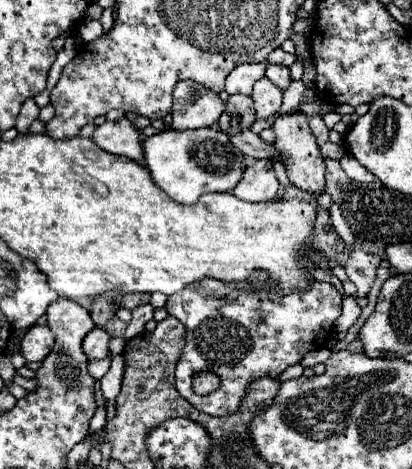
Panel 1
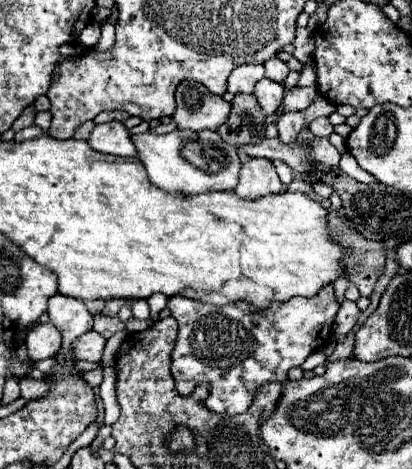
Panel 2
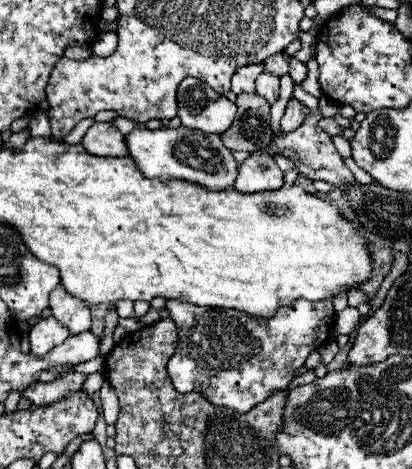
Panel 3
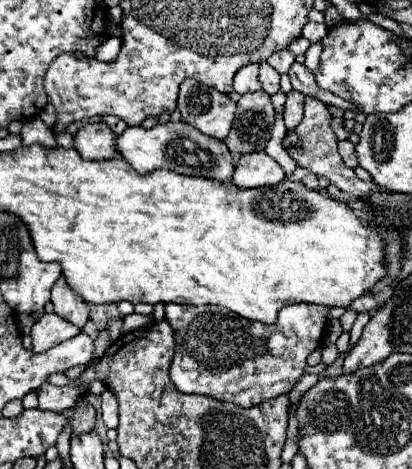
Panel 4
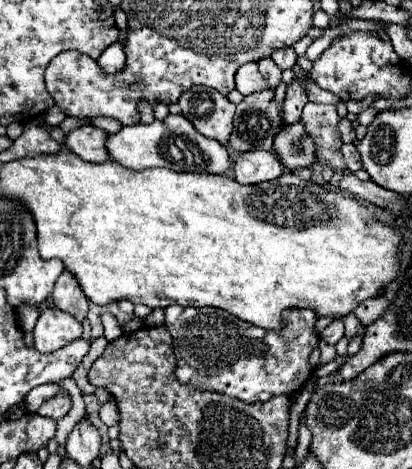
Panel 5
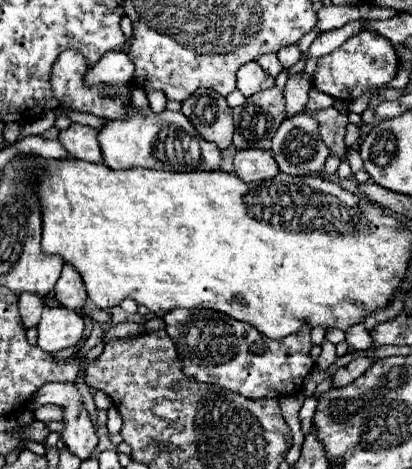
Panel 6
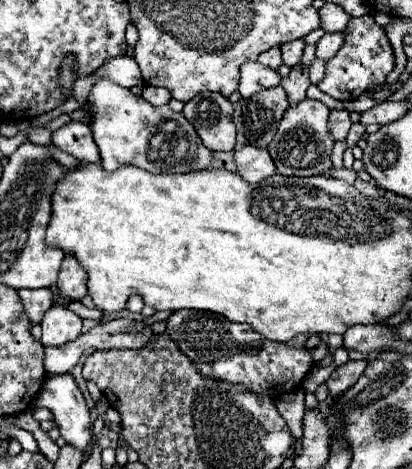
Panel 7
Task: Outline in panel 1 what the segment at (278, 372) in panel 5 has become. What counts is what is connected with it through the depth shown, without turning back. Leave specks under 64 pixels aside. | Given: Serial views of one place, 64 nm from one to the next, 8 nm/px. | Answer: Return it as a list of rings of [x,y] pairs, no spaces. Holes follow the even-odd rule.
[[[202,278],[194,286],[188,286],[180,290],[178,294],[168,296],[166,310],[168,314],[176,316],[186,326],[186,348],[182,352],[182,358],[176,366],[176,388],[178,392],[200,412],[210,416],[228,416],[236,412],[240,398],[244,396],[246,386],[260,378],[260,376],[272,376],[278,378],[288,366],[298,364],[306,352],[318,350],[324,346],[328,334],[332,332],[332,326],[336,318],[340,316],[342,308],[342,294],[328,282],[312,280],[306,290],[300,292],[274,292],[274,288],[256,288],[252,280],[244,280],[240,284],[216,280],[216,278]],[[200,370],[212,370],[220,376],[220,388],[212,394],[198,396],[192,390],[192,374]]]

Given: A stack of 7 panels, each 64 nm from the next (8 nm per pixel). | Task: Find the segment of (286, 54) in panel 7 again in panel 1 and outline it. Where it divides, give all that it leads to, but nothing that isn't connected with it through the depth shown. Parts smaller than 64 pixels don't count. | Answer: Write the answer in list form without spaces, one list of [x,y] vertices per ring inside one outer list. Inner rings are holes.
[[[268,64],[266,66],[266,76],[280,88],[280,90],[288,90],[292,78],[290,78],[290,70],[286,66],[278,66],[278,64]]]

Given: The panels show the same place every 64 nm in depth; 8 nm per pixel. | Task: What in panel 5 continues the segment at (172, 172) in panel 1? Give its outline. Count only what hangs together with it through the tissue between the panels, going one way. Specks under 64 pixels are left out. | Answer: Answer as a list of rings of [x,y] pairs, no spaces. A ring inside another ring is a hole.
[[[168,116],[164,122],[154,120],[152,124],[122,126],[118,134],[110,134],[106,140],[110,158],[128,166],[132,170],[148,170],[154,166],[170,168],[176,172],[206,172],[206,174],[226,174],[230,168],[230,156],[226,146],[218,140],[202,136],[186,118]],[[178,136],[178,138],[174,138]],[[182,136],[182,138],[180,138]],[[180,140],[180,142],[176,142]]]

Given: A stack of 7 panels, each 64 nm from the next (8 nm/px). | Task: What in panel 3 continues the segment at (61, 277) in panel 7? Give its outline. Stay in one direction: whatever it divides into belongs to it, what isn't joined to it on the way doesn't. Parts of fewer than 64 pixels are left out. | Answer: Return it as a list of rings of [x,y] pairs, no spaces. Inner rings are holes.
[[[58,286],[56,292],[52,292],[50,310],[52,310],[52,316],[70,330],[70,336],[90,330],[92,320],[90,320],[90,310],[86,302],[76,300],[74,296],[68,296],[68,292],[62,290],[62,286]]]

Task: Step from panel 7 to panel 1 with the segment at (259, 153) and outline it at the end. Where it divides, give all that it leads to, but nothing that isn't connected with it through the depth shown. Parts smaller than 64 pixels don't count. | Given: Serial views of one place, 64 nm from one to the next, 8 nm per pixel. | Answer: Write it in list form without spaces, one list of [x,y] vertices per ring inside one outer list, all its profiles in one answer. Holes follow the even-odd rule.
[[[256,160],[246,170],[242,180],[236,184],[232,194],[248,202],[274,202],[280,198],[280,184],[274,176],[272,164],[268,160]]]

